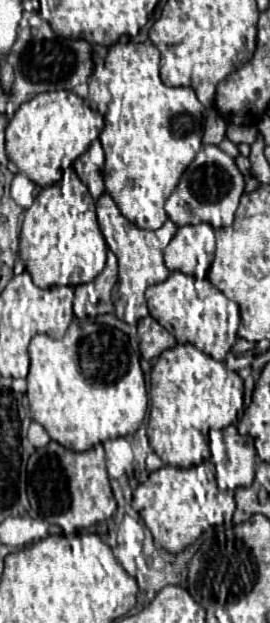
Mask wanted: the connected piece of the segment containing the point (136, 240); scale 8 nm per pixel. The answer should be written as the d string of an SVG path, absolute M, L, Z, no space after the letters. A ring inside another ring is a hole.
M103 193L97 201L97 219L99 219L101 233L107 241L107 247L117 255L118 260L119 278L116 284L117 299L114 301L115 315L125 323L137 323L139 319L149 315L147 305L145 305L145 297L143 297L145 289L151 285L157 285L169 277L169 269L163 263L163 249L173 239L177 225L171 219L167 219L163 223L163 227L157 231L139 229L137 225L133 225L131 221L127 221L121 215L115 201L107 193Z

